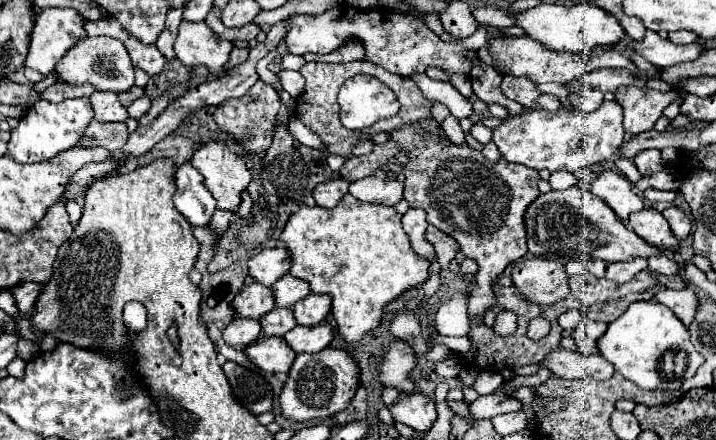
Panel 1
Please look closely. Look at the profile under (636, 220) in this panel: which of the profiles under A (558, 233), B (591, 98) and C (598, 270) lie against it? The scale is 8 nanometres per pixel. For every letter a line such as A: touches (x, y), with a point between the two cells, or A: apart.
A: touches (644, 238)
B: apart
C: apart

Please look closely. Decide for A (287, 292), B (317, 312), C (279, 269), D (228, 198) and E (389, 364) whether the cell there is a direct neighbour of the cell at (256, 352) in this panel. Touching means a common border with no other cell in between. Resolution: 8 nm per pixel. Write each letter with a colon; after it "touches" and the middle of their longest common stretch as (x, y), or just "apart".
A: apart
B: apart
C: apart
D: apart
E: apart

